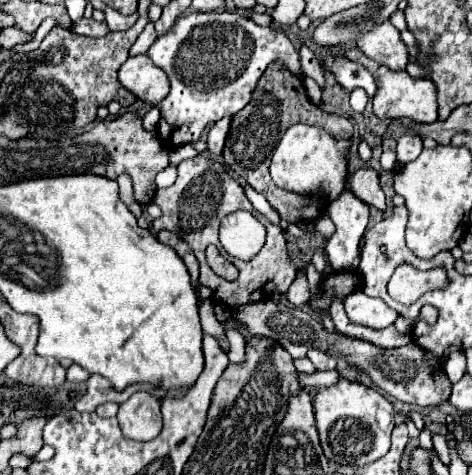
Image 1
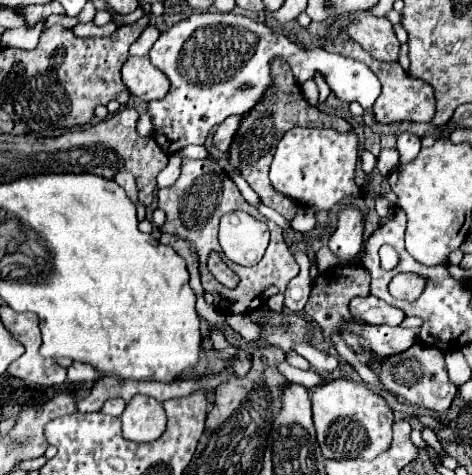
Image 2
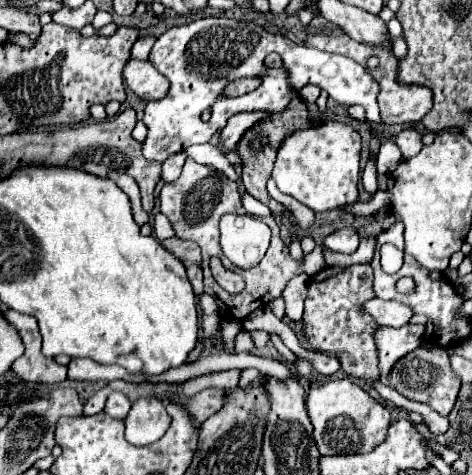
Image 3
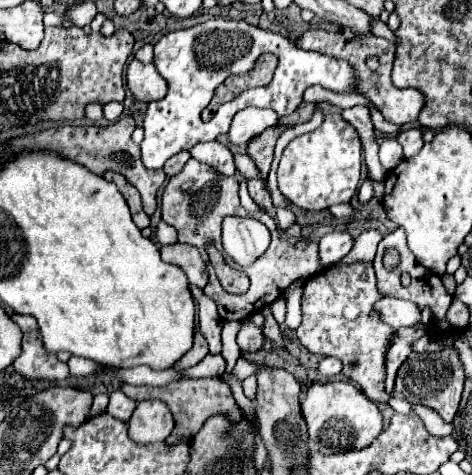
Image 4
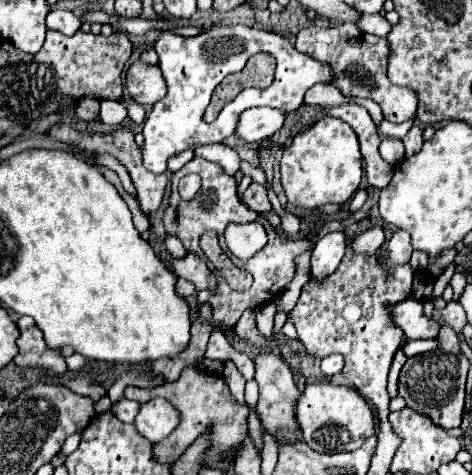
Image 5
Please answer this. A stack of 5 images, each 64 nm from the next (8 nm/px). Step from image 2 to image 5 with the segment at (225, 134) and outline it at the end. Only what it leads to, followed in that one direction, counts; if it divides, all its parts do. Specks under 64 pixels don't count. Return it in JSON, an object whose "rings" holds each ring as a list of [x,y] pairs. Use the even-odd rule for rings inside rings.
{"rings":[[[248,108],[240,114],[234,136],[244,142],[260,142],[272,136],[284,122],[284,114],[274,108]]]}

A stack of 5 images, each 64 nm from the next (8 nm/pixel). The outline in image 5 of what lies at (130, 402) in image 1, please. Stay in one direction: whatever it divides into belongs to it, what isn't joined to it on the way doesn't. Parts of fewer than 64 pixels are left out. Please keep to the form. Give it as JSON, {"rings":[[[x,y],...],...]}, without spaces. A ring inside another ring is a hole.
{"rings":[[[164,398],[144,402],[134,420],[134,426],[142,438],[158,444],[178,426],[176,408],[172,408]]]}

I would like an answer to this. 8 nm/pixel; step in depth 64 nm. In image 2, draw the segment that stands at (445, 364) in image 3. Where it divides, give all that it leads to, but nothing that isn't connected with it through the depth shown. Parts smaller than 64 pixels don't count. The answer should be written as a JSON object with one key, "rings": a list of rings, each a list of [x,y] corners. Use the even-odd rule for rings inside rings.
{"rings":[[[418,342],[400,354],[392,354],[386,358],[378,358],[376,354],[372,354],[372,356],[374,356],[372,370],[376,372],[382,386],[388,392],[392,392],[394,396],[404,398],[406,402],[410,402],[414,406],[422,406],[422,408],[430,408],[430,410],[438,410],[438,412],[448,410],[448,406],[452,404],[452,400],[456,396],[456,386],[448,380],[444,354],[438,348],[424,346]]]}

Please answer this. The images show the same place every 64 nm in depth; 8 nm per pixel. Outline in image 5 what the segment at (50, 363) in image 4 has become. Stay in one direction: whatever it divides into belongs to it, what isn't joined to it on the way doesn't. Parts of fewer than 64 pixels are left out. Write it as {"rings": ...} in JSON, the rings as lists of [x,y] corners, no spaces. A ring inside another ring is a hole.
{"rings":[[[24,316],[18,320],[20,338],[18,338],[18,356],[14,358],[16,366],[20,368],[36,368],[36,370],[48,370],[56,376],[64,376],[68,372],[68,366],[58,350],[50,350],[44,344],[42,332],[36,326],[36,322],[30,316]]]}

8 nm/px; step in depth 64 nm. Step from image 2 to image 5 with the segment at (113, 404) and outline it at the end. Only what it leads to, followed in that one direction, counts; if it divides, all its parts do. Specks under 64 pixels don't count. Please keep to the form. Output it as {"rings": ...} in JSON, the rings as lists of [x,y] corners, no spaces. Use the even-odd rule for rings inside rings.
{"rings":[[[120,398],[118,402],[112,404],[112,412],[122,420],[122,422],[132,422],[136,418],[136,412],[138,412],[138,406],[136,402],[128,400],[128,398]]]}

